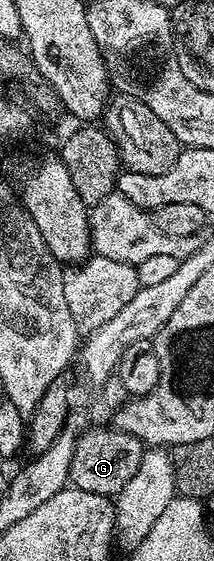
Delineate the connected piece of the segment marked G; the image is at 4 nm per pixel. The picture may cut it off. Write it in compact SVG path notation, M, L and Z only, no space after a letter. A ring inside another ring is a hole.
M114 425L89 426L74 449L73 463L70 465L68 475L71 486L86 493L115 497L123 492L124 486L132 480L134 473L138 473L138 465L142 465L145 450L145 444L141 443L138 437Z

